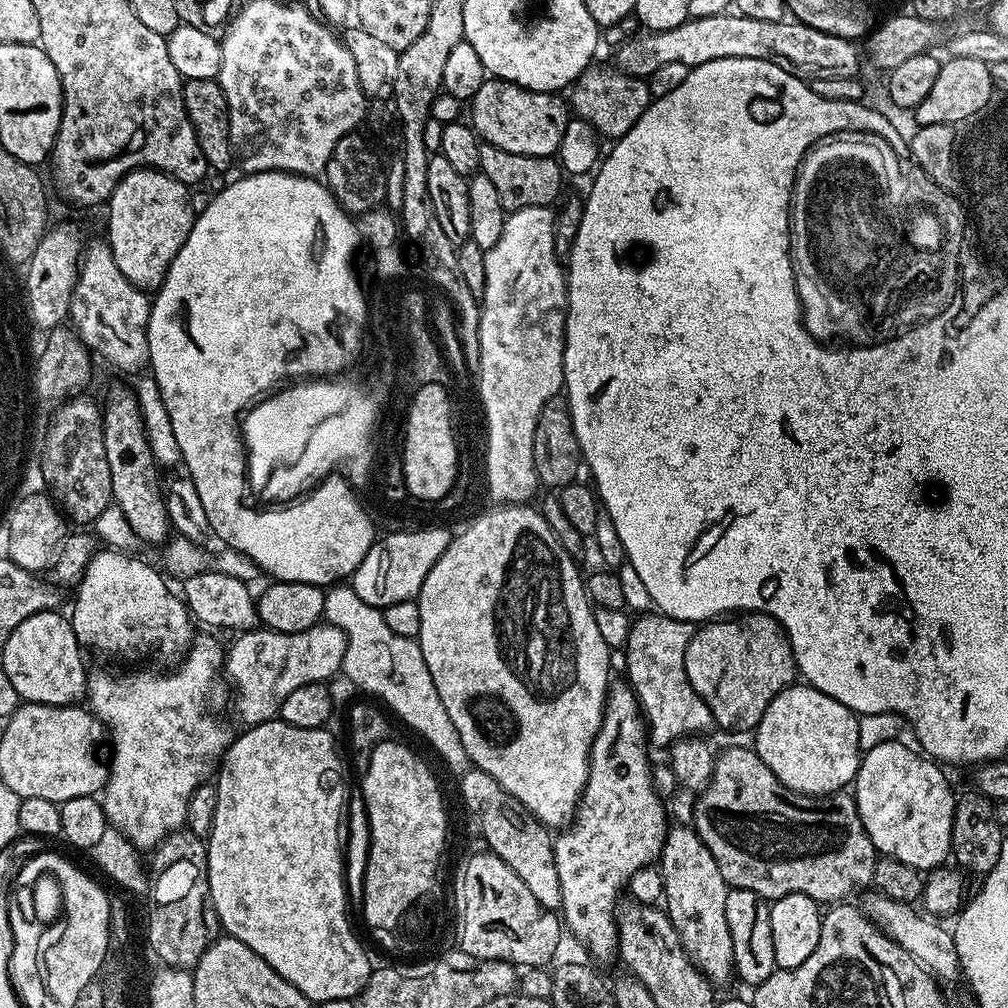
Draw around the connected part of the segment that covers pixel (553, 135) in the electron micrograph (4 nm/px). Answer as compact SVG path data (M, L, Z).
M495 78L485 79L470 101L470 123L483 143L498 146L510 154L555 157L560 150L562 134L570 119L570 108L551 92L535 92L517 84Z

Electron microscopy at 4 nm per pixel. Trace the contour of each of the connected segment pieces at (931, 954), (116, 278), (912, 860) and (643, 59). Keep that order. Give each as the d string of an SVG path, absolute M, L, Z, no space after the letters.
M872 890L867 893L862 911L885 936L902 946L910 955L918 961L925 970L932 975L932 979L937 982L944 980L960 980L962 973L960 970L960 959L956 943L952 941L951 931L940 924L935 924L932 920L927 920L924 916L919 916L913 905L894 902L890 898L880 895Z
M89 243L82 253L80 274L76 278L68 311L71 327L88 351L96 356L100 355L106 363L113 364L120 372L136 372L140 367L145 367L148 364L149 307L149 297L141 289L134 287L122 274L122 270L118 270L118 262L114 262L114 254L108 249L107 243Z
M899 739L882 742L861 755L860 769L856 771L854 781L856 810L866 834L870 834L870 842L880 856L889 856L898 862L906 862L906 866L921 870L939 868L949 859L952 851L951 824L958 796L957 793L952 793L952 788L944 777L945 769L937 761L921 754L915 747L907 748L900 743Z
M731 11L720 12L717 16L694 16L682 26L674 26L674 30L661 32L645 31L644 36L632 36L616 52L615 63L620 71L628 76L647 78L654 70L666 66L666 62L682 62L690 70L699 64L714 62L718 58L758 58L766 62L774 62L774 66L782 66L786 74L794 74L799 80L812 81L814 78L853 78L856 73L856 46L855 39L844 39L831 36L828 32L819 32L810 26L799 22L788 24L787 19L766 22L758 18L733 14Z

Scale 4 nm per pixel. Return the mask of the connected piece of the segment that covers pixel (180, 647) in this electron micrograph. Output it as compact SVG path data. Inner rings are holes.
M98 550L89 560L79 584L75 585L76 601L70 611L76 641L81 649L93 648L104 656L117 656L120 660L144 660L153 656L160 663L157 665L171 665L183 657L194 639L193 617L183 599L168 589L169 581L163 575L160 577L146 561L128 554L124 550Z

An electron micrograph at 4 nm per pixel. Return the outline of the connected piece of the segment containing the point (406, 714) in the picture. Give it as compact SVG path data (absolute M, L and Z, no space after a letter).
M332 586L325 591L324 616L336 616L334 624L344 632L343 675L348 675L362 691L384 700L389 709L384 708L402 723L409 724L456 774L467 772L470 767L468 755L438 698L438 690L434 690L419 643L413 637L394 634L394 630L386 626L383 611L362 602L351 586Z

